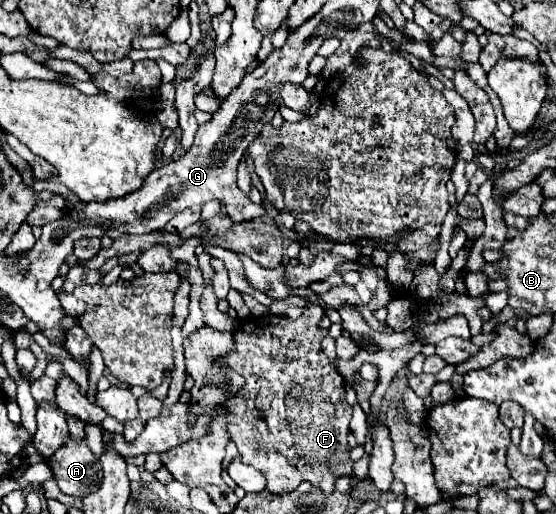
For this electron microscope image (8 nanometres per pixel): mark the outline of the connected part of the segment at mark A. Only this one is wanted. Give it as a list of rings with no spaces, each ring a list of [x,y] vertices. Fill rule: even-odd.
[[[68,439],[68,443],[56,451],[52,471],[60,491],[68,495],[86,497],[96,491],[102,481],[98,457],[86,447],[84,441],[76,443]]]

